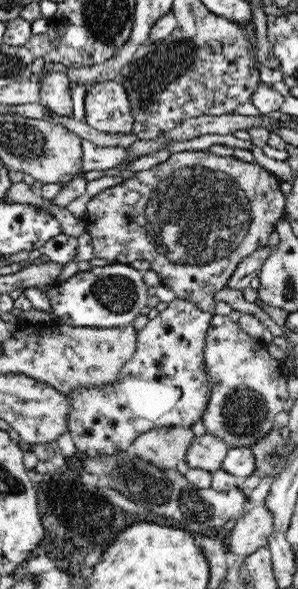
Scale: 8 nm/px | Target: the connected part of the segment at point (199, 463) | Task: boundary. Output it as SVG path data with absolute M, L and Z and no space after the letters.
M214 434L195 435L186 452L186 464L188 468L213 472L222 468L228 450L227 443Z

